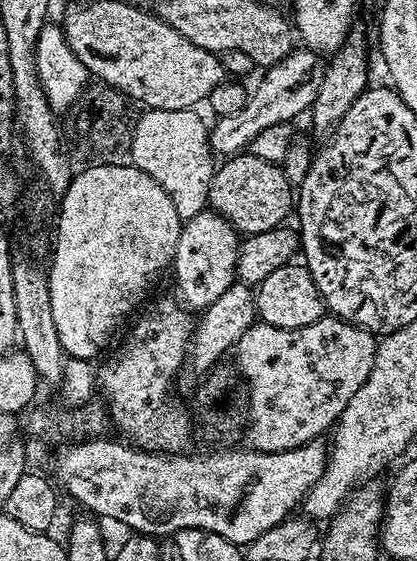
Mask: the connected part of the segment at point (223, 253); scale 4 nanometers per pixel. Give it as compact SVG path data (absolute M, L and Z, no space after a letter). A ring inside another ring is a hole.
M213 210L202 211L183 223L180 242L176 242L172 273L178 283L177 299L187 309L206 309L209 304L216 302L216 298L220 298L220 294L224 294L224 290L228 290L228 286L236 283L239 243L240 233Z

